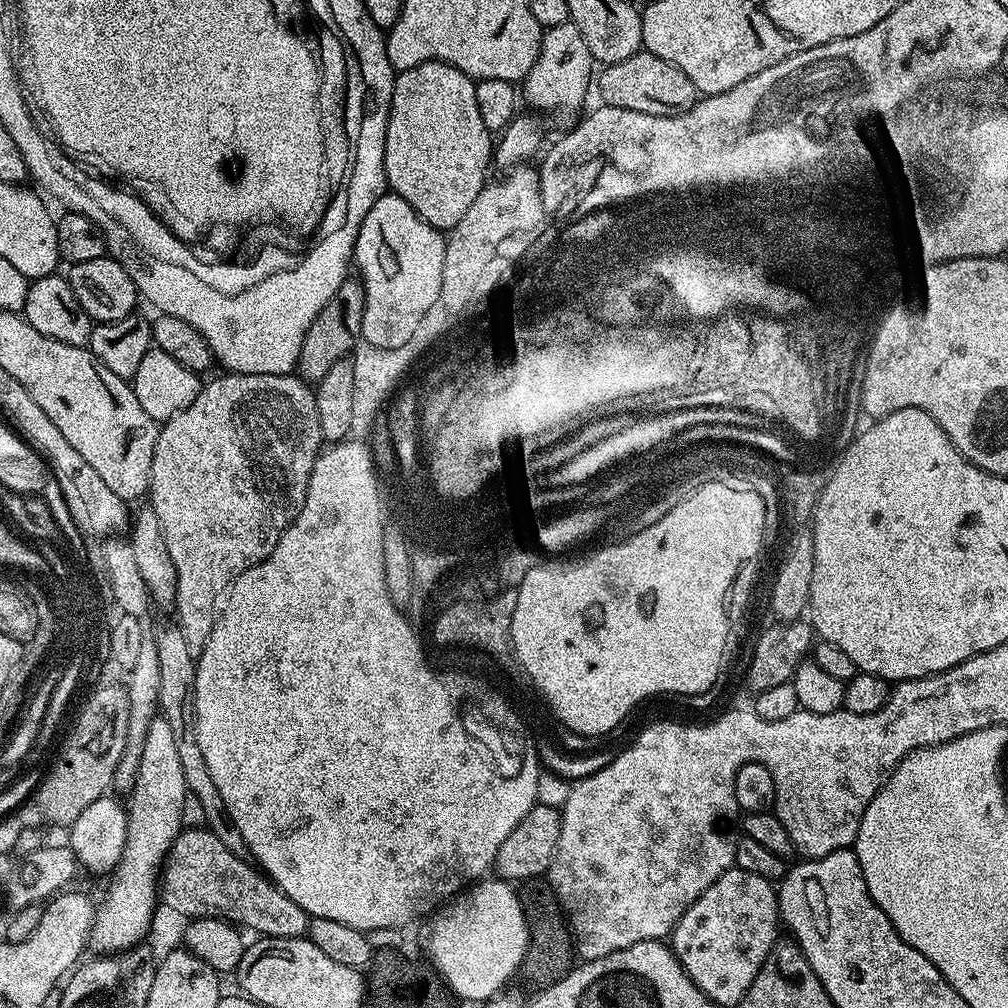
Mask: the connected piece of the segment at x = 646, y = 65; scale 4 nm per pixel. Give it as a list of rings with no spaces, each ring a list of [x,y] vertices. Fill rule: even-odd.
[[[643,50],[636,52],[622,62],[614,62],[607,65],[603,71],[604,73],[601,76],[599,73],[598,76],[598,84],[600,80],[600,100],[610,107],[638,110],[638,114],[673,116],[679,112],[685,112],[686,109],[691,108],[698,100],[698,93],[694,82],[690,82],[690,78],[686,78],[686,74],[682,74],[682,70],[678,70],[678,66],[674,66],[670,62],[666,62],[662,58],[658,58],[654,54]]]

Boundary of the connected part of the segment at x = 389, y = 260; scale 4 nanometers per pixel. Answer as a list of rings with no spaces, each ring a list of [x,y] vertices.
[[[385,194],[382,198],[378,198],[378,202],[374,202],[374,206],[370,206],[370,214],[366,214],[366,218],[362,218],[362,226],[358,230],[358,238],[352,248],[354,268],[355,271],[356,268],[360,271],[358,276],[364,285],[364,313],[362,314],[362,326],[360,327],[360,335],[364,342],[378,347],[394,348],[402,346],[409,341],[410,334],[417,328],[417,323],[421,320],[422,314],[440,297],[440,291],[442,290],[442,262],[444,261],[445,239],[445,233],[441,231],[441,229],[427,224],[427,222],[412,209],[410,202],[406,202],[398,195]]]

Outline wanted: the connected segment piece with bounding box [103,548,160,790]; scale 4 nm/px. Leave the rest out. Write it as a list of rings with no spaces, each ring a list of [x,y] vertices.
[[[116,548],[116,552],[112,552],[112,556],[108,556],[108,559],[103,563],[108,565],[108,577],[113,580],[115,607],[119,609],[121,613],[136,616],[142,626],[142,647],[131,672],[126,677],[128,701],[130,702],[128,745],[124,751],[124,756],[118,762],[118,770],[116,771],[114,781],[117,789],[120,787],[124,788],[124,790],[128,790],[131,789],[132,785],[136,782],[136,771],[140,765],[140,755],[142,754],[144,739],[150,730],[150,722],[157,719],[158,716],[160,706],[158,642],[156,641],[154,627],[152,628],[152,620],[148,617],[148,604],[150,605],[148,587],[146,586],[146,582],[142,582],[142,573],[138,570],[138,562],[134,556],[128,556],[128,552],[124,552],[124,548]]]

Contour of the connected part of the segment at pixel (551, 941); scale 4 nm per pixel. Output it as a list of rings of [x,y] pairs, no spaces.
[[[537,878],[523,881],[522,892],[527,899],[528,896],[532,899],[526,904],[527,915],[531,917],[532,921],[522,972],[525,972],[534,983],[540,984],[539,986],[547,986],[566,978],[566,974],[571,972],[577,963],[578,957],[572,938],[572,929],[569,928],[564,909],[560,907],[559,903],[552,898],[547,900],[547,896],[553,895],[552,886],[547,879]]]

